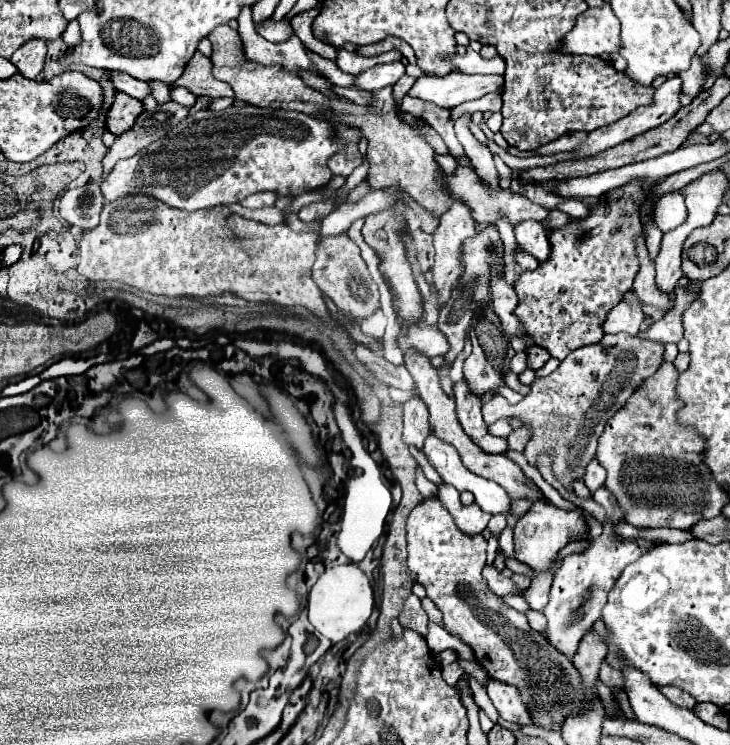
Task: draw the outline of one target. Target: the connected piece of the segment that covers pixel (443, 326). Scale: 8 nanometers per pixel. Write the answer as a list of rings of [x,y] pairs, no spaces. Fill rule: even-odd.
[[[489,225],[485,231],[477,233],[475,237],[467,239],[465,249],[461,253],[461,261],[465,261],[465,273],[461,275],[461,281],[457,285],[457,289],[453,291],[453,297],[449,299],[449,305],[441,307],[441,315],[439,315],[439,331],[447,337],[449,341],[449,351],[445,353],[445,363],[453,365],[455,357],[463,351],[463,343],[465,343],[465,333],[469,331],[469,325],[473,321],[473,315],[485,305],[489,303],[491,295],[489,295],[489,277],[491,277],[491,265],[495,265],[499,271],[503,271],[503,245],[499,239],[499,233],[493,225]],[[487,243],[495,243],[497,251],[491,253],[487,249]]]

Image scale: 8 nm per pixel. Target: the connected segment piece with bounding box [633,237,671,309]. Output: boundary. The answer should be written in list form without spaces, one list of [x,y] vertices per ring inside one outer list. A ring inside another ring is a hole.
[[[639,237],[637,239],[637,253],[639,253],[639,261],[641,261],[641,269],[639,269],[639,275],[633,283],[633,291],[637,293],[637,297],[643,301],[643,303],[649,303],[649,305],[655,305],[659,309],[667,309],[671,307],[671,299],[669,295],[661,293],[655,285],[655,265],[653,261],[649,259],[649,253],[647,253],[647,247],[645,247],[645,239]]]

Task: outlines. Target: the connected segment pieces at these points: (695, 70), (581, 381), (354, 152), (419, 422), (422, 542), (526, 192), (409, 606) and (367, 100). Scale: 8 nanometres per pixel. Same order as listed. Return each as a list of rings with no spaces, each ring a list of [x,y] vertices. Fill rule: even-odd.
[[[693,57],[691,67],[687,71],[679,73],[683,81],[683,91],[689,95],[699,95],[701,93],[701,57]]]
[[[605,335],[601,343],[573,351],[551,375],[535,379],[531,393],[525,395],[521,403],[509,405],[503,397],[495,395],[483,405],[483,421],[491,425],[501,417],[521,417],[533,431],[533,437],[523,451],[527,461],[535,465],[539,453],[553,455],[553,473],[571,489],[571,481],[581,479],[585,475],[585,465],[595,457],[597,439],[601,437],[607,419],[615,415],[643,379],[659,369],[663,351],[663,343],[639,339],[637,335]]]
[[[331,121],[331,123],[337,129],[337,133],[341,133],[341,139],[345,139],[345,151],[341,151],[341,153],[337,153],[337,155],[333,155],[329,159],[329,169],[333,171],[333,175],[349,177],[353,173],[353,169],[363,163],[363,157],[361,157],[361,153],[357,149],[361,133],[357,133],[357,129],[337,125],[335,121]]]
[[[413,389],[413,397],[403,405],[403,441],[409,445],[417,445],[421,449],[421,441],[431,433],[429,427],[429,411],[425,401],[419,397],[419,393]]]
[[[429,497],[409,513],[407,553],[409,571],[415,573],[417,581],[427,589],[427,597],[443,611],[443,629],[473,649],[477,663],[481,663],[489,679],[517,685],[521,699],[529,705],[529,711],[539,727],[555,729],[557,723],[573,713],[573,709],[581,709],[581,689],[577,689],[577,669],[573,669],[573,663],[567,657],[561,657],[561,653],[557,653],[557,649],[553,649],[553,645],[549,645],[541,633],[533,631],[523,613],[507,607],[503,599],[487,587],[487,581],[481,575],[481,567],[485,567],[487,557],[487,541],[481,533],[463,533],[443,503],[437,497]]]
[[[533,185],[524,186],[523,195],[534,203],[542,205],[549,210],[555,209],[560,202],[571,199],[559,197],[551,192],[544,190],[541,187],[536,187]]]
[[[411,593],[405,599],[405,605],[403,605],[401,613],[399,613],[399,623],[403,627],[407,627],[407,629],[413,629],[413,631],[421,633],[421,635],[427,635],[427,623],[429,623],[429,619],[427,619],[427,613],[423,611],[421,599],[417,595]]]
[[[331,85],[331,91],[339,97],[345,97],[349,99],[351,103],[357,103],[357,105],[373,105],[373,95],[371,93],[363,93],[363,91],[357,91],[357,89],[347,89],[347,87],[339,87],[339,85]]]

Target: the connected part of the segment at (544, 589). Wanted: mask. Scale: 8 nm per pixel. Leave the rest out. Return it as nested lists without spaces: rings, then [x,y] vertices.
[[[547,499],[539,501],[539,503],[533,503],[531,509],[515,523],[515,535],[513,535],[513,539],[515,539],[515,559],[529,565],[535,573],[531,577],[531,585],[523,593],[525,601],[529,603],[531,609],[541,611],[549,601],[549,589],[553,585],[553,571],[551,569],[557,563],[557,553],[569,541],[585,535],[587,531],[589,531],[589,527],[587,527],[587,521],[585,521],[583,513],[559,509],[553,503],[549,503]]]

